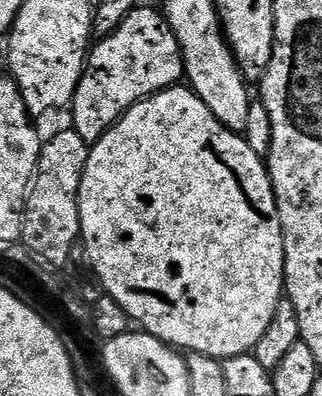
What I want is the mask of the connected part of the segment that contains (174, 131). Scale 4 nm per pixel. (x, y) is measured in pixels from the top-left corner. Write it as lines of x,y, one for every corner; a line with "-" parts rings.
165,89
154,97
135,103
135,107
128,109
99,140
92,142
83,183
79,187
79,219
83,249
85,245
83,253
97,275
100,288
127,311
130,322
137,324
138,321
144,332
159,338
164,345
218,359
252,353
267,332
271,319
275,319
275,307
279,307
285,293
285,240
266,162
247,147
242,134
223,127
223,123
211,115
211,107
207,107
192,89

